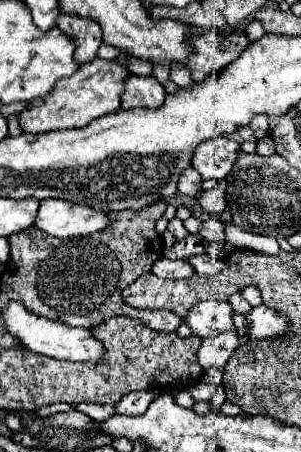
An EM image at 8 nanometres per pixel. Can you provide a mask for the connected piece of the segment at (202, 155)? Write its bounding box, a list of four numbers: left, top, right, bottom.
[192,137,240,179]

